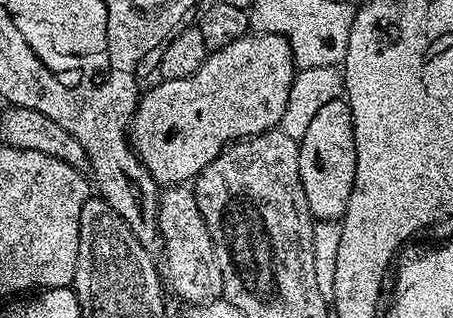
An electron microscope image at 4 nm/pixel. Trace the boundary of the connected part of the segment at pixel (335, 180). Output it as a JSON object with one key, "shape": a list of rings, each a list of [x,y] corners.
{"shape":[[[344,98],[330,100],[314,115],[314,121],[306,136],[302,136],[298,168],[302,176],[302,188],[306,192],[306,204],[310,208],[313,219],[343,219],[346,204],[350,204],[350,192],[354,188],[354,172],[356,171],[356,141],[354,140],[354,124],[352,113]]]}

